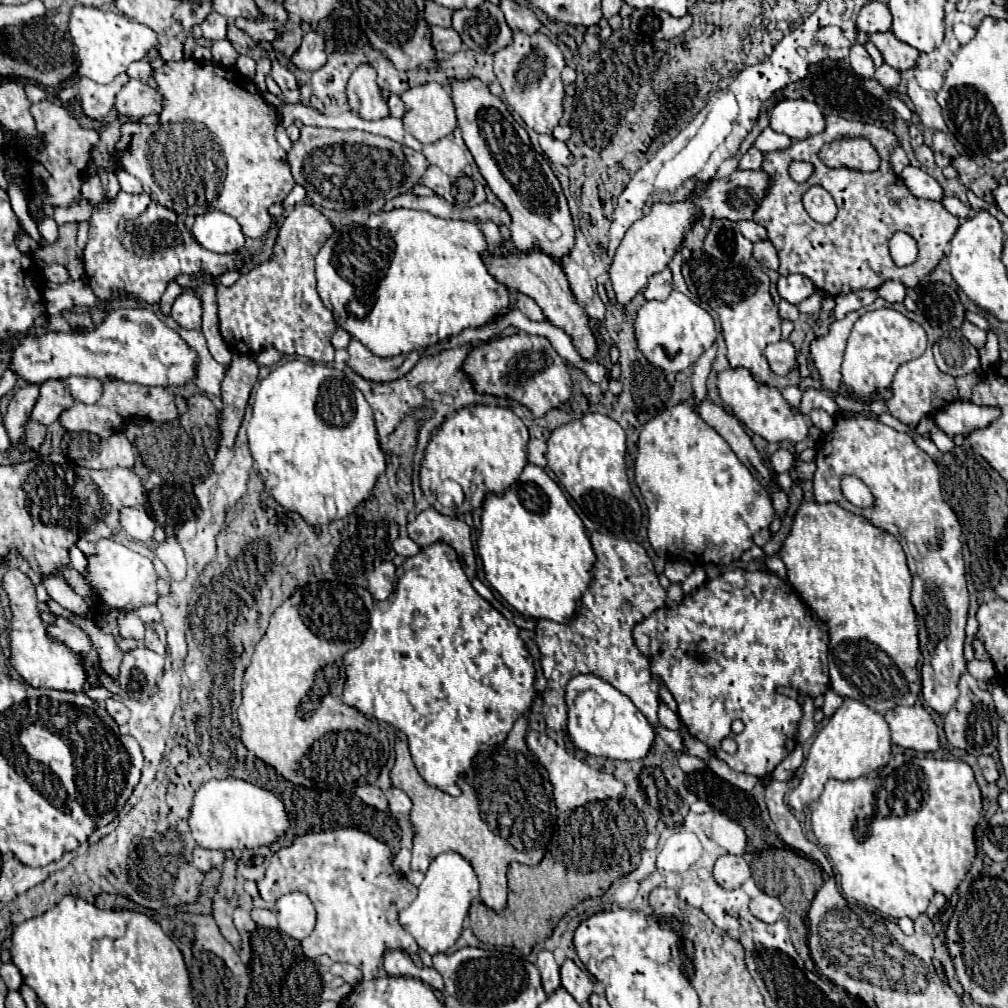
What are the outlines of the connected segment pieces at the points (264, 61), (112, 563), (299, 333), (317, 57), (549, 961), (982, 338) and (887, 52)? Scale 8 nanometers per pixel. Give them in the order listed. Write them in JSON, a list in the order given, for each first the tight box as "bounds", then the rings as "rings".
[{"bounds":[253,57,270,93],"rings":[[[260,57],[260,59],[256,59],[256,75],[253,81],[262,93],[267,91],[265,78],[268,73],[270,73],[270,59],[268,59],[268,57]]]},{"bounds":[82,539,158,613],"rings":[[[98,539],[96,555],[88,555],[88,567],[82,577],[90,583],[94,593],[100,597],[100,609],[116,609],[120,613],[134,611],[142,605],[154,605],[158,601],[156,593],[156,571],[148,557],[134,553],[132,549],[116,543],[114,539]]]},{"bounds":[218,205,336,363],"rings":[[[298,205],[278,231],[274,259],[242,273],[232,287],[218,285],[220,333],[232,353],[256,355],[266,345],[274,345],[284,355],[300,355],[318,363],[334,361],[330,337],[336,321],[320,301],[314,277],[314,257],[330,235],[332,223],[318,209]]]},{"bounds":[292,31,326,71],"rings":[[[308,31],[302,39],[302,47],[296,55],[292,55],[292,65],[302,71],[316,71],[326,63],[324,53],[324,35],[318,31]]]},{"bounds":[536,951,560,993],"rings":[[[538,951],[538,959],[536,959],[536,967],[540,971],[542,977],[542,987],[546,993],[552,993],[556,989],[560,989],[560,973],[558,973],[558,965],[552,957],[550,951]]]},{"bounds":[960,321,986,347],"rings":[[[964,321],[962,327],[960,327],[960,331],[962,331],[962,335],[964,335],[974,347],[982,347],[982,345],[986,343],[986,331],[982,331],[980,327],[976,327],[976,325],[970,323],[970,321]]]},{"bounds":[870,31,918,71],"rings":[[[890,31],[888,33],[874,33],[874,35],[870,35],[870,41],[878,47],[878,51],[884,57],[884,63],[888,63],[890,67],[894,67],[898,71],[906,71],[916,65],[918,51],[912,49],[908,43],[896,41],[896,37],[892,37]]]}]

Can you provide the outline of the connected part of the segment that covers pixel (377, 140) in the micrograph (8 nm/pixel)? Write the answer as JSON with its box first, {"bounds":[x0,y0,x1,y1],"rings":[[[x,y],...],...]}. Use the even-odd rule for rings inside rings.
{"bounds":[288,125,428,213],"rings":[[[302,125],[300,139],[292,145],[292,151],[288,153],[288,163],[294,181],[306,189],[308,197],[316,205],[336,211],[362,207],[370,213],[380,211],[384,201],[390,201],[392,197],[406,193],[414,185],[418,185],[422,173],[428,167],[428,161],[422,153],[404,147],[392,139],[364,131],[338,131],[310,125]]]}

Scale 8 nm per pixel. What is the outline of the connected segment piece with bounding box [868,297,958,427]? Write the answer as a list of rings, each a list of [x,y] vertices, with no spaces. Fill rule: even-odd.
[[[880,297],[868,307],[868,311],[872,311],[872,309],[882,309],[882,307],[896,309],[896,311],[904,313],[908,319],[920,323],[920,325],[924,327],[926,335],[928,335],[928,349],[926,349],[926,353],[924,353],[922,357],[918,357],[918,359],[908,361],[906,365],[902,365],[902,367],[898,369],[898,373],[894,375],[894,381],[892,381],[892,399],[888,399],[888,411],[890,411],[896,419],[900,419],[902,423],[906,423],[906,425],[910,425],[910,427],[916,427],[922,417],[934,415],[934,413],[940,411],[944,405],[952,403],[952,401],[958,397],[958,391],[956,391],[956,385],[954,385],[954,377],[948,377],[946,373],[940,373],[940,369],[936,367],[936,363],[934,363],[934,359],[932,359],[932,345],[934,345],[934,341],[936,341],[936,335],[934,335],[934,329],[930,327],[930,323],[928,323],[922,315],[906,311],[906,307],[904,307],[902,303],[888,303],[888,301],[880,299]]]

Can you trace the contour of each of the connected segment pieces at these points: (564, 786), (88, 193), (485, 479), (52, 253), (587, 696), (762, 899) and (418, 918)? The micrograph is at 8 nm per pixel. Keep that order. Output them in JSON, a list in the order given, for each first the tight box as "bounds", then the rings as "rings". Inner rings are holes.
[{"bounds":[526,731,624,811],"rings":[[[528,731],[526,735],[526,745],[528,749],[532,749],[532,753],[536,757],[540,757],[540,763],[546,767],[548,775],[550,775],[550,783],[552,783],[552,793],[554,793],[554,803],[558,807],[558,811],[568,811],[568,809],[576,809],[584,803],[590,801],[604,801],[604,799],[620,799],[624,795],[624,783],[618,781],[614,775],[608,775],[600,769],[592,769],[588,767],[584,761],[568,755],[562,747],[556,745],[554,739],[550,739],[546,733],[538,733],[538,731]]]},{"bounds":[82,175,106,201],"rings":[[[90,175],[86,181],[84,181],[84,185],[82,185],[82,197],[84,199],[90,199],[90,201],[100,201],[100,199],[104,199],[104,193],[106,193],[106,187],[104,187],[104,183],[100,181],[100,177],[98,175]]]},{"bounds":[420,405,528,507],"rings":[[[476,405],[464,407],[446,419],[432,435],[424,461],[420,465],[420,487],[428,499],[434,499],[436,487],[444,479],[460,483],[472,507],[480,507],[488,493],[502,495],[522,473],[528,445],[528,429],[508,407]]]},{"bounds":[33,223,84,281],"rings":[[[68,223],[60,227],[60,239],[58,243],[40,247],[33,256],[34,262],[40,268],[50,263],[58,263],[68,270],[72,281],[80,279],[84,273],[84,265],[80,259],[80,249],[76,247],[76,223]],[[37,261],[43,263],[37,263]]]},{"bounds":[566,675,654,761],"rings":[[[576,675],[568,681],[566,709],[566,731],[570,741],[574,743],[574,747],[590,755],[602,755],[618,761],[634,761],[644,757],[654,743],[654,731],[648,719],[626,695],[622,695],[608,681],[596,675]]]},{"bounds":[750,893,784,923],"rings":[[[760,893],[758,897],[754,897],[750,901],[750,911],[752,911],[754,917],[758,917],[764,923],[776,923],[782,917],[784,907],[776,897]]]},{"bounds":[398,853,478,955],"rings":[[[442,853],[430,863],[426,879],[418,887],[418,897],[398,913],[398,923],[414,937],[420,949],[430,955],[444,953],[460,937],[474,895],[478,895],[478,879],[472,865],[458,853]]]}]

